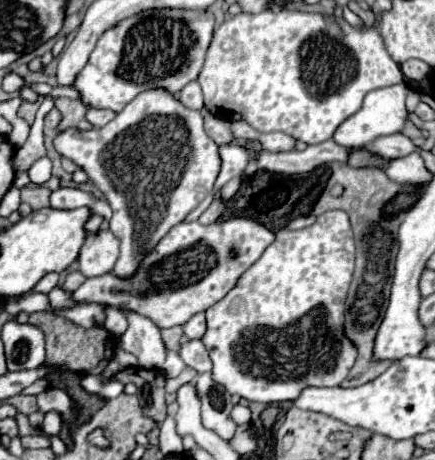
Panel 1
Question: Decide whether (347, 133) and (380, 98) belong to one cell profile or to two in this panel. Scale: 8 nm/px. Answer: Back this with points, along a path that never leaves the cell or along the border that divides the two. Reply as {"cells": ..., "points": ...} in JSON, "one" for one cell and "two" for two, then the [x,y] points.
{"cells":"one","points":[[364,118]]}

